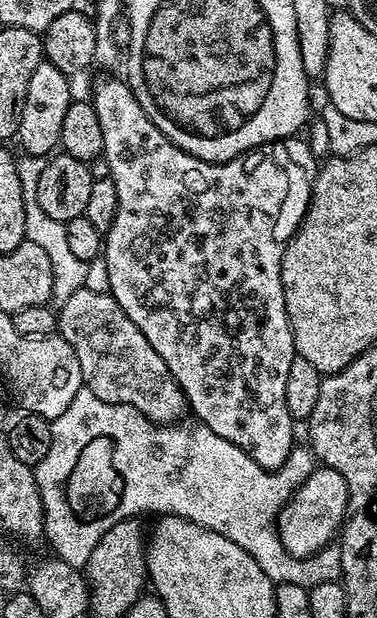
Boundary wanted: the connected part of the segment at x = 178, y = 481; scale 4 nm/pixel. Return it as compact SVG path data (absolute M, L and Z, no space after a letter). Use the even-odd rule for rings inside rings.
M86 387L80 388L70 405L63 411L62 415L58 415L50 421L52 427L52 438L50 439L50 451L46 451L46 459L42 459L42 463L38 463L34 467L36 482L38 483L38 495L42 499L42 507L44 508L44 537L46 541L52 544L52 549L59 560L70 563L70 567L83 570L88 564L90 555L94 551L94 547L98 547L98 539L102 539L102 535L106 535L106 531L110 531L110 527L114 527L114 523L122 523L122 519L127 517L140 517L144 513L156 513L155 515L163 515L165 517L181 517L182 519L190 519L194 523L198 523L202 527L206 527L210 531L218 531L218 535L226 535L226 539L230 539L230 543L238 543L238 547L242 547L242 551L246 551L254 559L254 563L258 563L258 567L262 567L262 571L266 571L266 575L276 585L285 585L286 583L294 583L300 585L306 590L313 589L318 583L330 583L331 581L340 581L340 572L342 571L342 551L339 544L330 543L318 553L312 554L311 557L292 557L286 551L281 534L276 534L276 529L272 524L283 514L284 506L288 500L295 495L298 487L302 487L302 483L313 473L318 467L318 462L311 448L293 447L290 455L286 459L286 463L282 463L282 467L277 469L263 469L258 463L254 463L254 459L250 459L250 455L246 451L242 451L242 447L238 447L234 443L230 443L230 439L222 439L222 435L214 435L214 431L210 431L210 427L199 423L191 423L192 425L184 425L185 423L173 423L171 425L158 425L151 421L146 415L142 415L142 411L138 411L129 405L122 403L106 403L106 399L98 399L98 395L94 395L94 391L90 391Z

